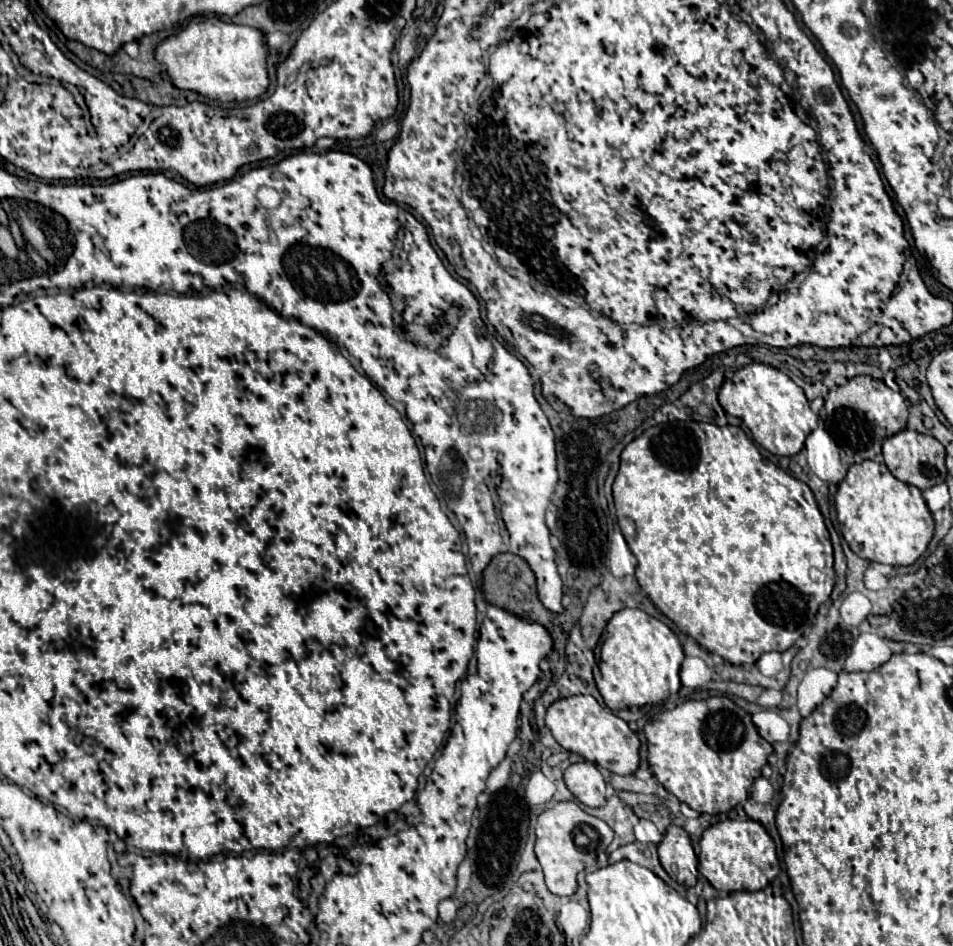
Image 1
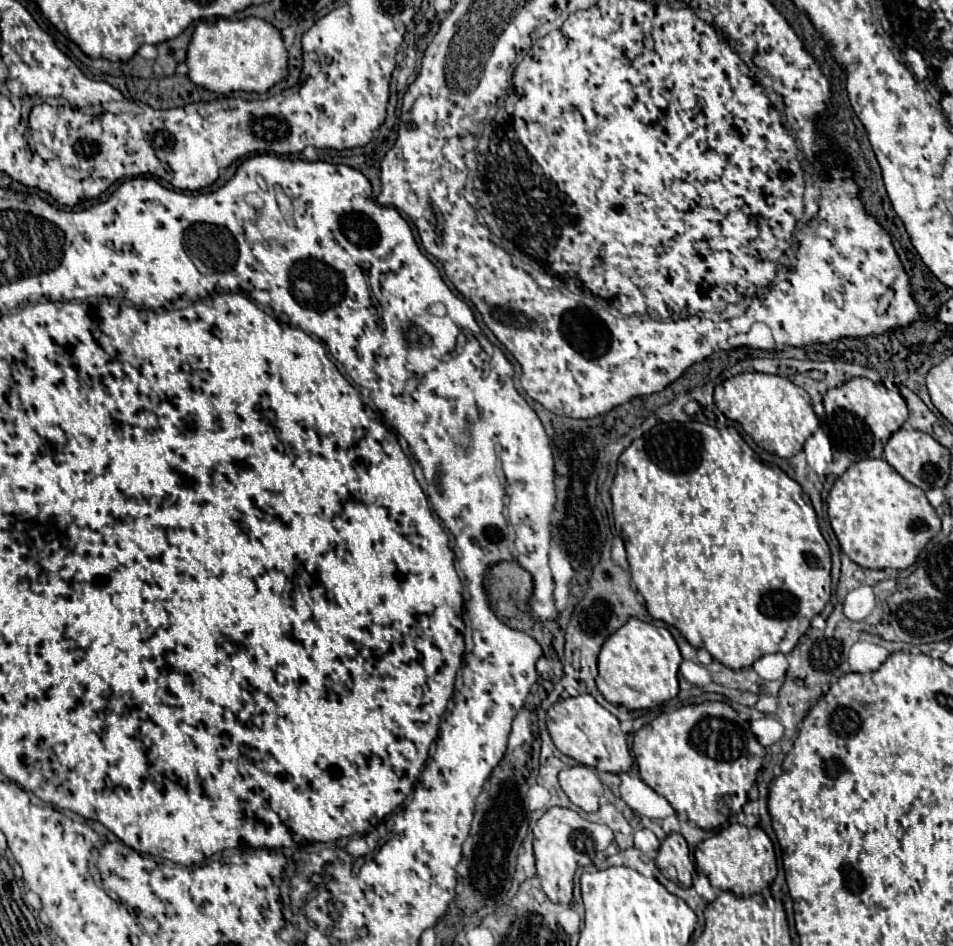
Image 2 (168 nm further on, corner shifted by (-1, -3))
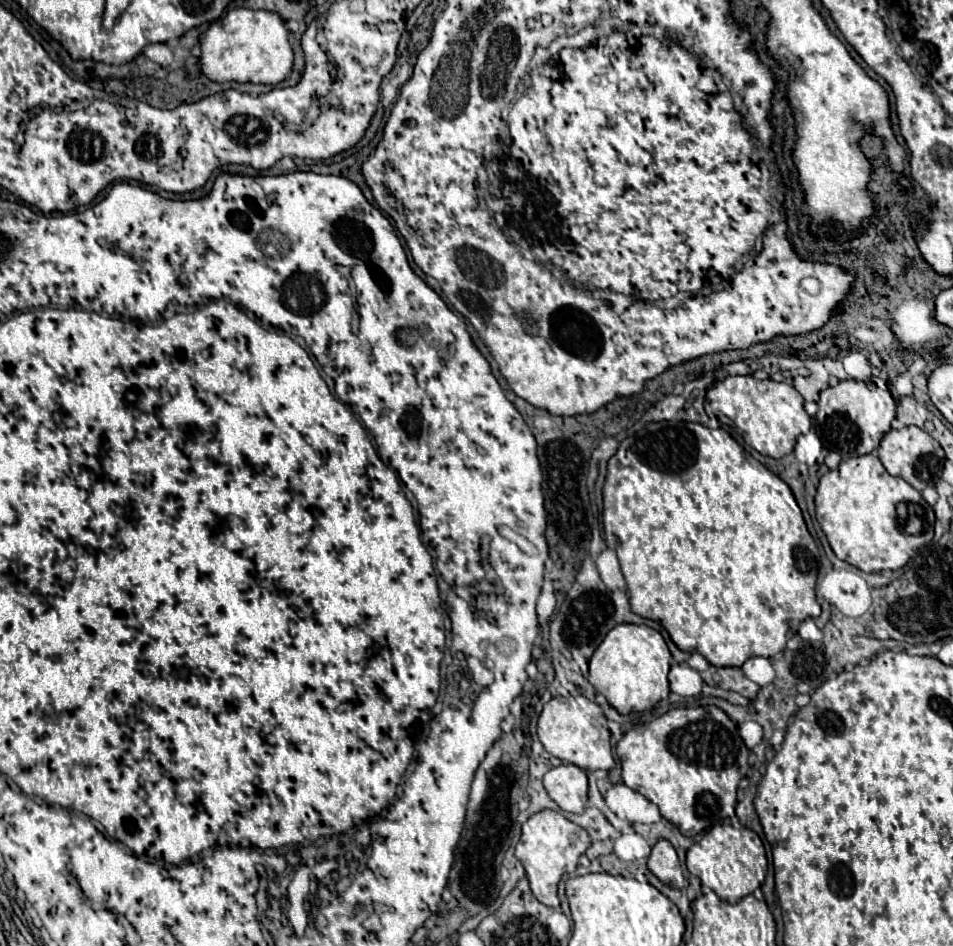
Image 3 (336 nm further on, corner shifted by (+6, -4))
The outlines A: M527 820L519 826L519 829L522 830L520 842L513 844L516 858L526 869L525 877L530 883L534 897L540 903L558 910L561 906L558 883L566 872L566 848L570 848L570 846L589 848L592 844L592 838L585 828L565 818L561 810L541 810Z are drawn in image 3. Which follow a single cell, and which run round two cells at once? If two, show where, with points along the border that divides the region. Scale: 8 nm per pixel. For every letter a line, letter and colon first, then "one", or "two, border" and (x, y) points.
A: one

